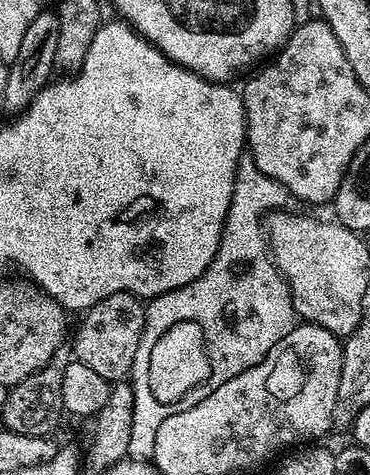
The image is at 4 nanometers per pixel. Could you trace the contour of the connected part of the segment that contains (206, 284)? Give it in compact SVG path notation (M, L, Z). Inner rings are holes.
M250 156L240 158L235 170L233 200L223 221L223 235L215 259L197 280L146 303L145 328L129 375L133 390L133 430L128 455L132 459L150 459L157 428L161 428L169 416L193 408L193 404L205 400L216 385L225 384L225 380L233 380L233 376L241 376L241 372L261 364L273 344L297 325L291 289L269 257L267 235L261 221L261 216L284 209L287 202L289 195L284 186L265 176ZM183 322L192 322L203 333L203 346L208 350L207 378L198 378L175 362L175 358L187 354Z

